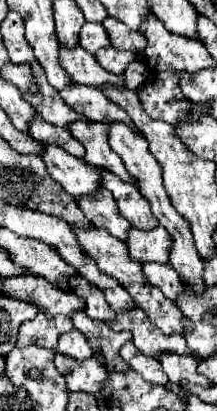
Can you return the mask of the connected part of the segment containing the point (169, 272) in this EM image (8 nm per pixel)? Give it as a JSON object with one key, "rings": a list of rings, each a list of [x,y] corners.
{"rings":[[[143,263],[143,271],[149,279],[149,283],[153,287],[159,287],[167,299],[177,301],[177,297],[185,291],[177,271],[167,263],[167,265],[159,265],[159,263]]]}

